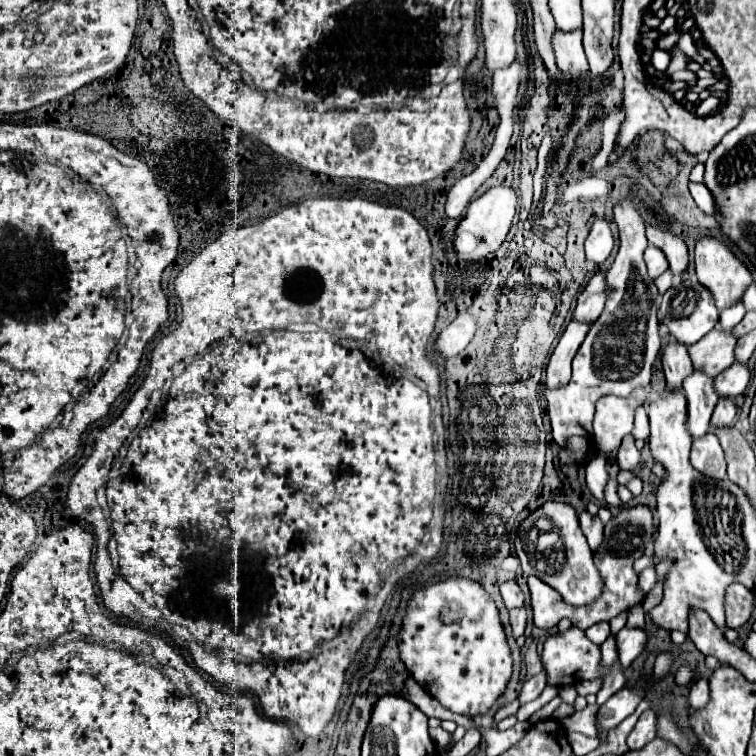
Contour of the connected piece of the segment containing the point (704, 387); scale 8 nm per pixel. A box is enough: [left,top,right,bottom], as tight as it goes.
[683,370,719,438]

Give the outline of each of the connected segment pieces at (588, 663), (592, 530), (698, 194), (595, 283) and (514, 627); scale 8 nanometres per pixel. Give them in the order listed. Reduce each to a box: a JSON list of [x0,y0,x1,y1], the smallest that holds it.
[[543,626,627,704],[579,512,603,552],[689,182,719,216],[573,270,609,322],[509,608,527,638]]

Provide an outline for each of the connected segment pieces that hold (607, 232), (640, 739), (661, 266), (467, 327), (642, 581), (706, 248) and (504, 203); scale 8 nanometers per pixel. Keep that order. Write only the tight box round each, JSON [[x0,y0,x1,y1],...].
[[585,218,613,264],[627,708,655,750],[645,246,669,278],[435,312,477,358],[639,563,655,596],[695,236,753,310],[453,186,517,260]]

